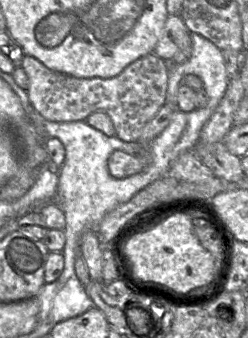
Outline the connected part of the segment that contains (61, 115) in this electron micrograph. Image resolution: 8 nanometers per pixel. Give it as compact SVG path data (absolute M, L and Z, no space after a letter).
M149 53L129 64L112 78L77 78L46 67L31 55L24 55L22 65L28 79L27 94L33 108L48 121L85 121L96 112L106 113L112 120L116 135L125 142L138 142L144 126L165 104L168 87L168 63Z

